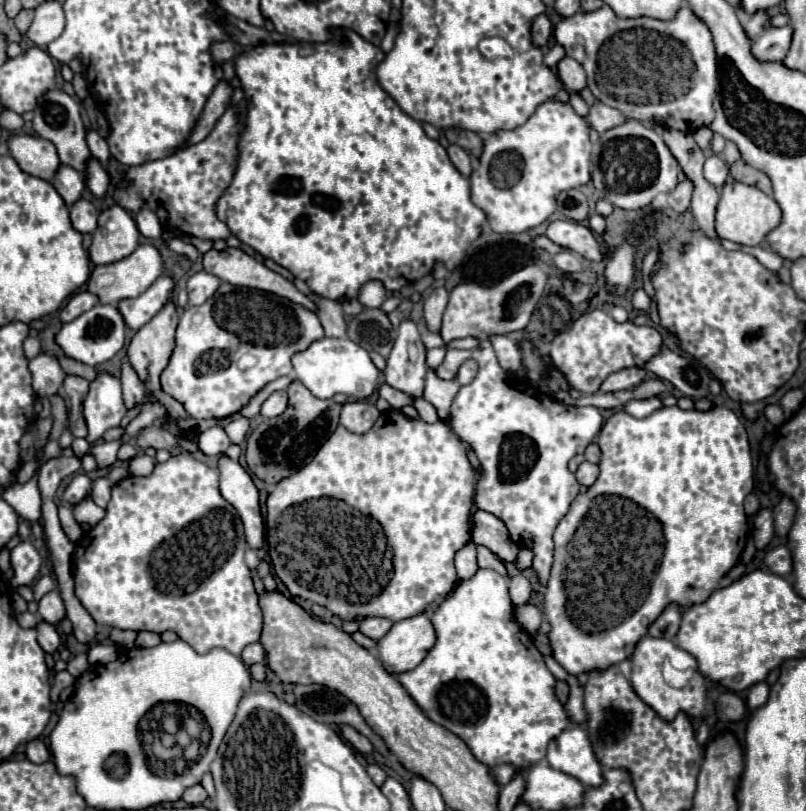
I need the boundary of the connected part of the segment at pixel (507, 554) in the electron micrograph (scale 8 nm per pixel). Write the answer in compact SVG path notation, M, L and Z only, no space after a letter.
M476 510L472 516L472 540L476 544L486 546L488 550L492 550L502 562L514 562L516 554L518 554L518 546L514 546L504 522L500 518L496 518L490 512L484 510Z

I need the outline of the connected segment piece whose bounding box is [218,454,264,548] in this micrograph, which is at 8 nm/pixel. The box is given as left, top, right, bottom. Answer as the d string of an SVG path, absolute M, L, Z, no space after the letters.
M226 454L218 460L220 468L220 492L238 510L250 548L260 548L264 540L264 520L258 504L258 488L238 460Z

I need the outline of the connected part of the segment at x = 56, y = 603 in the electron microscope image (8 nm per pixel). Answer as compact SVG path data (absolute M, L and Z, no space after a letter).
M60 590L48 592L40 602L38 602L38 614L42 620L56 624L66 616L66 608L62 606L62 596Z

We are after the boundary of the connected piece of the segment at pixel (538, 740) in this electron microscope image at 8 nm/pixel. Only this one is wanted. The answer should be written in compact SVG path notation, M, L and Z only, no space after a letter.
M480 568L472 578L460 580L454 586L430 614L430 620L436 630L436 644L412 672L398 676L404 690L432 722L462 738L478 762L490 768L510 764L516 770L538 764L546 756L550 738L556 738L570 726L570 718L554 694L556 678L546 668L530 634L514 618L506 578L496 570Z

